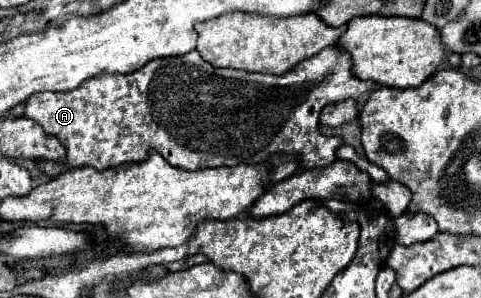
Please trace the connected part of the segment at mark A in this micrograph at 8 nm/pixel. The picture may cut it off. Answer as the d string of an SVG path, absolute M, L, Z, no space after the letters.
M338 47L320 51L284 75L218 69L206 63L194 49L178 57L152 59L128 75L96 75L68 93L36 93L24 103L24 115L40 123L46 135L60 139L60 143L66 147L68 167L90 165L96 169L106 169L122 163L140 163L150 155L150 151L158 151L170 165L188 171L222 165L234 167L242 163L256 165L278 153L300 155L300 167L314 169L334 163L338 159L336 149L344 143L342 137L328 137L320 133L320 111L328 103L358 99L360 95L372 91L374 83L356 79L350 69L350 55Z

